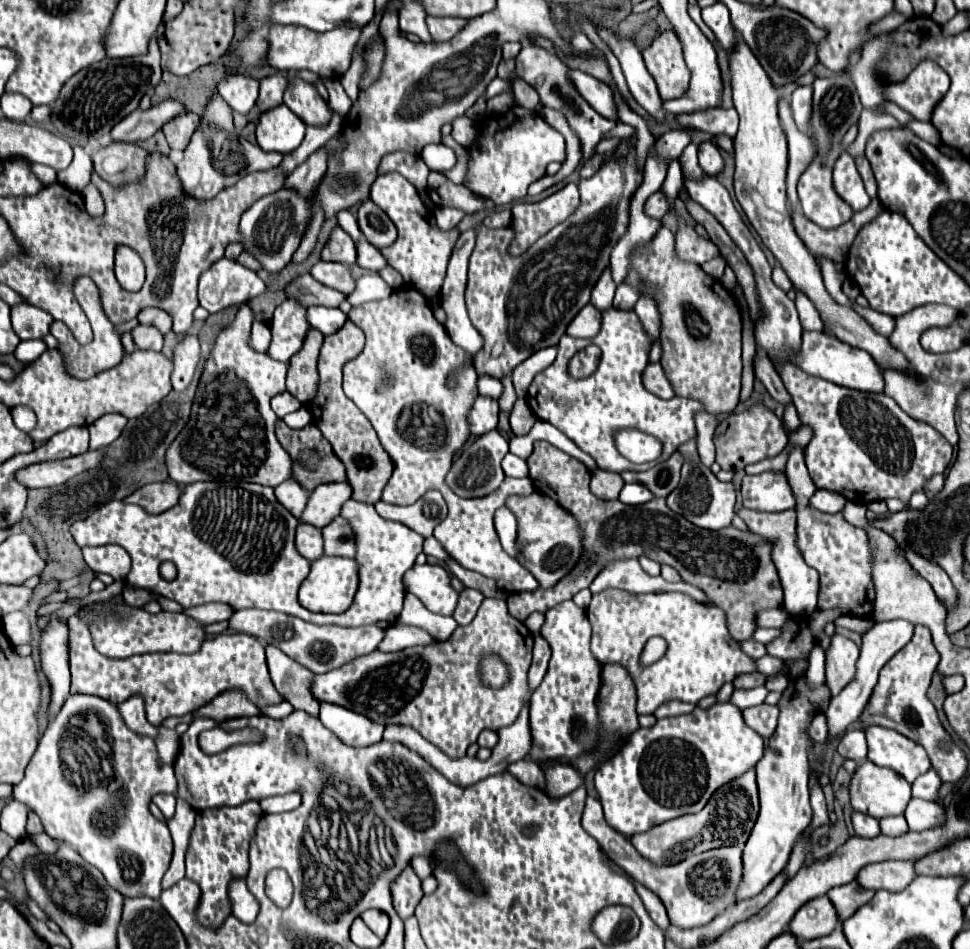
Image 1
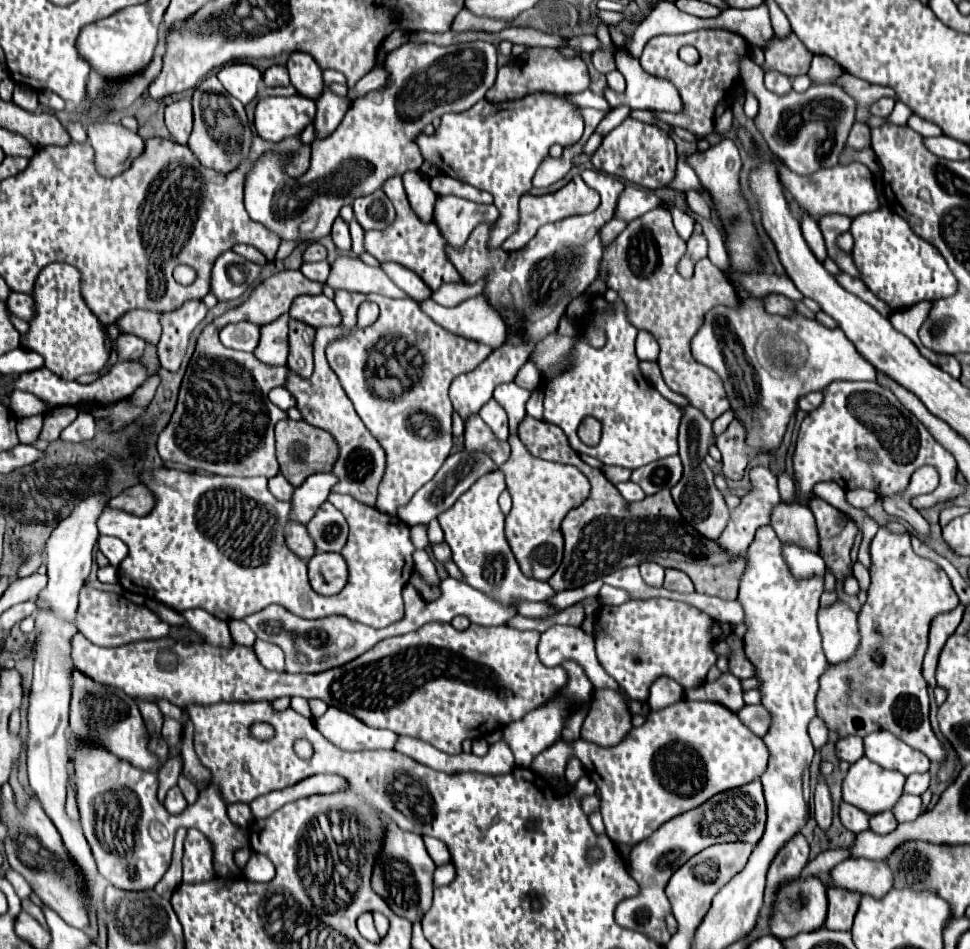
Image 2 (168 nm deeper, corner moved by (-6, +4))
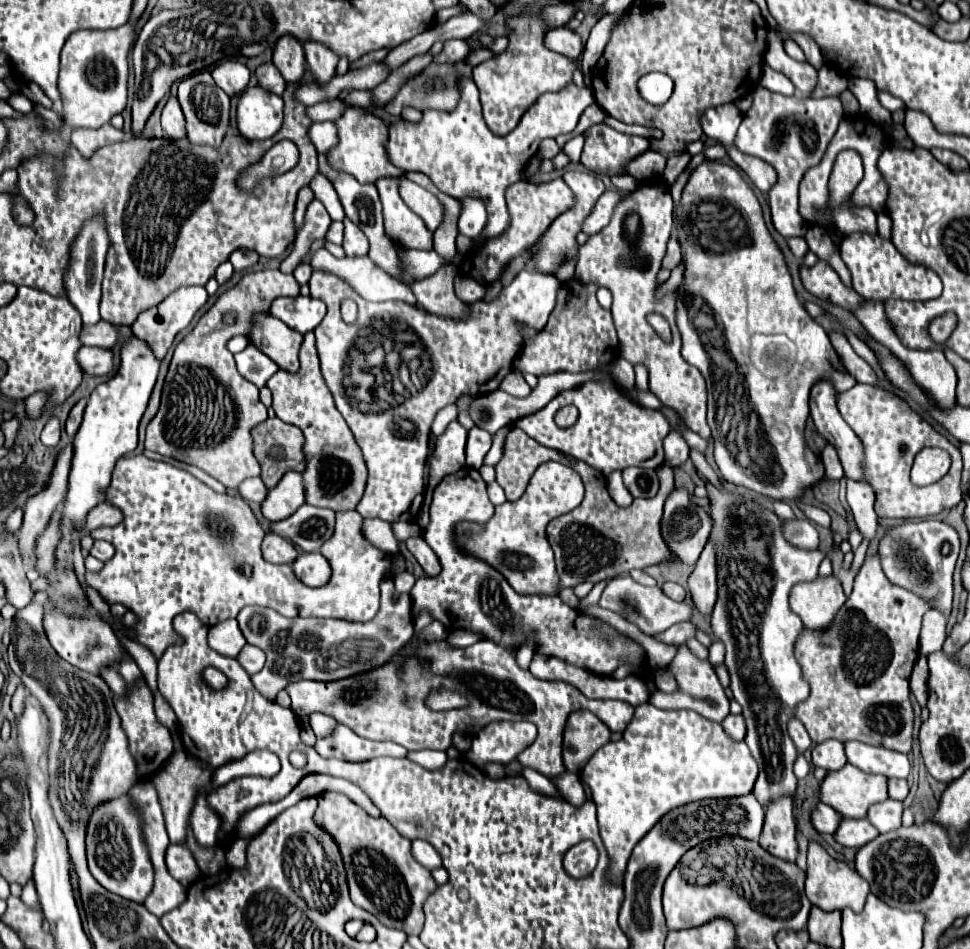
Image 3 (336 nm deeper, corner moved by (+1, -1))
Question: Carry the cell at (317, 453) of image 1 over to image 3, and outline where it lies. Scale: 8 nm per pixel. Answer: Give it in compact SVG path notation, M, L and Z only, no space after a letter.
M267 419L253 429L253 453L261 465L261 479L267 489L277 485L277 481L287 471L303 471L303 433L301 429L283 423L281 419Z

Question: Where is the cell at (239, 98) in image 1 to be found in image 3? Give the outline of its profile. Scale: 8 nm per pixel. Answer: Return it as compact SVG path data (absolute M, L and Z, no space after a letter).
M225 59L213 67L213 79L229 97L241 95L249 83L249 69L235 59Z

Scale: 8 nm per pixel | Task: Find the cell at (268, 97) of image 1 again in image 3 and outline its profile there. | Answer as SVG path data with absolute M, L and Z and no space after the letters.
M263 63L263 65L259 65L259 67L255 69L255 75L257 75L259 85L261 85L263 89L269 89L269 91L273 91L273 93L277 93L277 95L283 95L287 83L285 83L285 79L281 77L281 73L277 71L277 67L275 67L273 63Z

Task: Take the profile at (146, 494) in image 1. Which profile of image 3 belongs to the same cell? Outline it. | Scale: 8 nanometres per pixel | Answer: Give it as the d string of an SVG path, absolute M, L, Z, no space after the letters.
M101 503L89 517L85 517L85 531L91 533L97 527L113 527L117 523L121 523L121 511L109 503Z

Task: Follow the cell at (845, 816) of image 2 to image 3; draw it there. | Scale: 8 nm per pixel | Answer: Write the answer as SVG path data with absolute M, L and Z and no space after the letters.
M817 803L815 809L811 811L811 825L819 833L835 833L839 821L841 821L841 815L837 815L835 809L831 809L825 803Z

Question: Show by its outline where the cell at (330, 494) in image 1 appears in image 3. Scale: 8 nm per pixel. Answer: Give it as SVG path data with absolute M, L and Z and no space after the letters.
M289 471L281 481L267 491L265 501L261 503L261 513L269 521L281 521L293 515L305 503L305 489L301 473Z

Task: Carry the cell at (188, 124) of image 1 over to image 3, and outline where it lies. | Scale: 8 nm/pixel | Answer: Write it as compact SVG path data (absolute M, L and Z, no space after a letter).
M169 97L167 105L163 107L163 115L161 115L161 125L167 137L185 137L185 119L183 119L183 111L179 107L177 97Z

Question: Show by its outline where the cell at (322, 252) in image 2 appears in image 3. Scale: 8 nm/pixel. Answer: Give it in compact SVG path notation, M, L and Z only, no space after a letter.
M313 199L307 205L305 211L305 221L301 231L297 233L297 239L293 243L293 253L281 261L279 271L281 273L293 273L293 269L303 261L303 257L309 253L309 247L315 239L325 239L325 233L331 225L331 217L327 213L327 209L321 205L319 199Z

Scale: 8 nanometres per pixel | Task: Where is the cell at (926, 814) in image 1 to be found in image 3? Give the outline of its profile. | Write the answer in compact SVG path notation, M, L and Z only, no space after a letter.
M887 799L887 801L881 801L881 803L869 807L867 821L873 827L877 827L879 833L889 833L889 831L895 831L901 827L901 813L903 813L901 801Z

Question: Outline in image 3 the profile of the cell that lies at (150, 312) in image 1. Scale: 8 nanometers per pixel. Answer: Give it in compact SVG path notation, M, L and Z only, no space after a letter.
M99 321L97 325L87 325L81 329L81 343L101 349L111 349L117 341L117 331L111 323Z

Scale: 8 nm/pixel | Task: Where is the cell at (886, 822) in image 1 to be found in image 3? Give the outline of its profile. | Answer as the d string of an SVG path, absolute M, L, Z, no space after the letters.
M841 819L837 833L833 833L835 841L843 847L863 847L865 843L877 837L877 829L867 819Z

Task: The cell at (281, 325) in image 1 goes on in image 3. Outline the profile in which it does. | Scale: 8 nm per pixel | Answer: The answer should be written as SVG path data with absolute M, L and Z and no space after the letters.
M247 345L241 353L235 355L235 363L237 363L237 369L239 373L255 383L257 387L265 387L267 379L279 369L265 353L261 353L257 347L253 345Z

